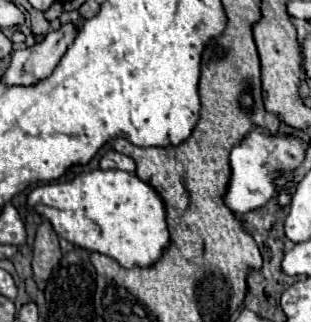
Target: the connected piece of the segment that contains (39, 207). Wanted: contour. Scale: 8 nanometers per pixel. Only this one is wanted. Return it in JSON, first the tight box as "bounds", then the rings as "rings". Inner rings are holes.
{"bounds":[27,170,169,268],"rings":[[[91,170],[69,182],[49,182],[33,188],[27,204],[45,216],[57,236],[89,252],[113,256],[123,268],[151,266],[169,246],[165,204],[155,188],[123,170]]]}

